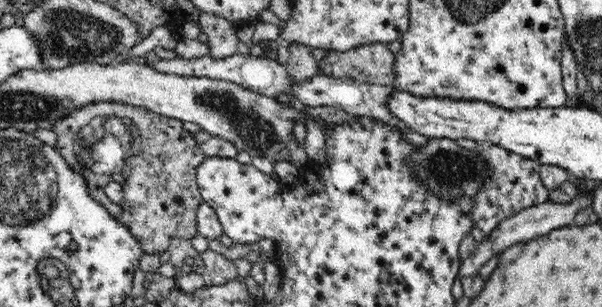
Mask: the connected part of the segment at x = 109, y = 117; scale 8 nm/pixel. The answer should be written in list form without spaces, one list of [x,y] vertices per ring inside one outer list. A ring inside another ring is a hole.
[[[91,102],[71,110],[71,114],[67,114],[65,118],[59,118],[53,131],[58,136],[55,148],[61,153],[61,157],[71,169],[83,174],[89,182],[91,197],[129,229],[139,241],[143,254],[161,254],[168,250],[170,238],[183,237],[191,240],[198,233],[196,212],[203,200],[196,181],[196,168],[207,156],[198,147],[194,135],[185,130],[182,120],[121,102]],[[109,182],[121,184],[124,194],[121,203],[113,203],[105,195],[104,188]]]

